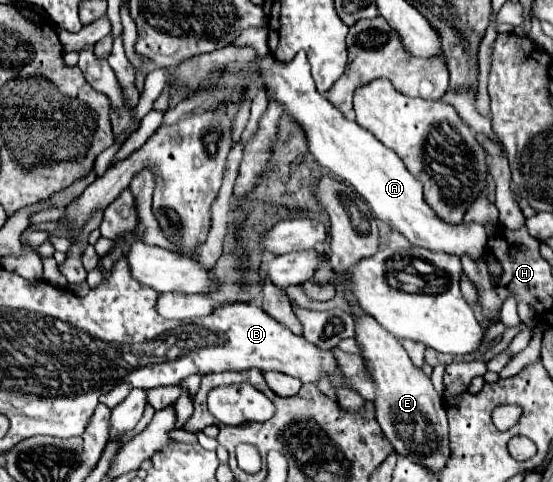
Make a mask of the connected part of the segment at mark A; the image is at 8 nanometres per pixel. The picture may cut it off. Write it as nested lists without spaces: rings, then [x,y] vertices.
[[[300,50],[288,64],[280,64],[272,54],[258,60],[260,78],[268,90],[268,96],[284,104],[286,112],[304,128],[310,152],[328,172],[340,176],[350,184],[368,204],[378,220],[390,230],[402,234],[410,244],[426,248],[430,252],[454,254],[458,258],[470,256],[480,260],[486,254],[486,232],[482,224],[458,224],[452,226],[442,218],[434,216],[434,210],[426,204],[422,194],[422,182],[418,182],[402,164],[402,160],[378,142],[366,128],[350,122],[336,110],[322,94],[318,94],[310,76],[310,64],[306,54]]]

